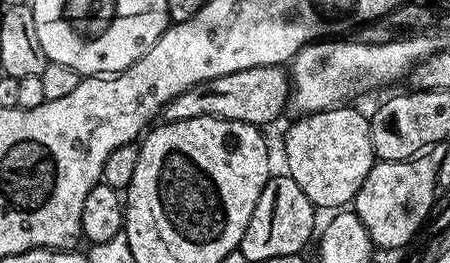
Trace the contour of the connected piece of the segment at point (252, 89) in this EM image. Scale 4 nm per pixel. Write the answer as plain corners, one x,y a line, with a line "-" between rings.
278,64
253,66
249,70
221,74
221,78
209,78
205,82
197,82
197,86
189,86
185,94
177,94
173,102
163,107
161,116
164,121
216,116
222,120
264,126
270,120
277,119
282,114
283,107
288,107
290,95
291,82
286,67

